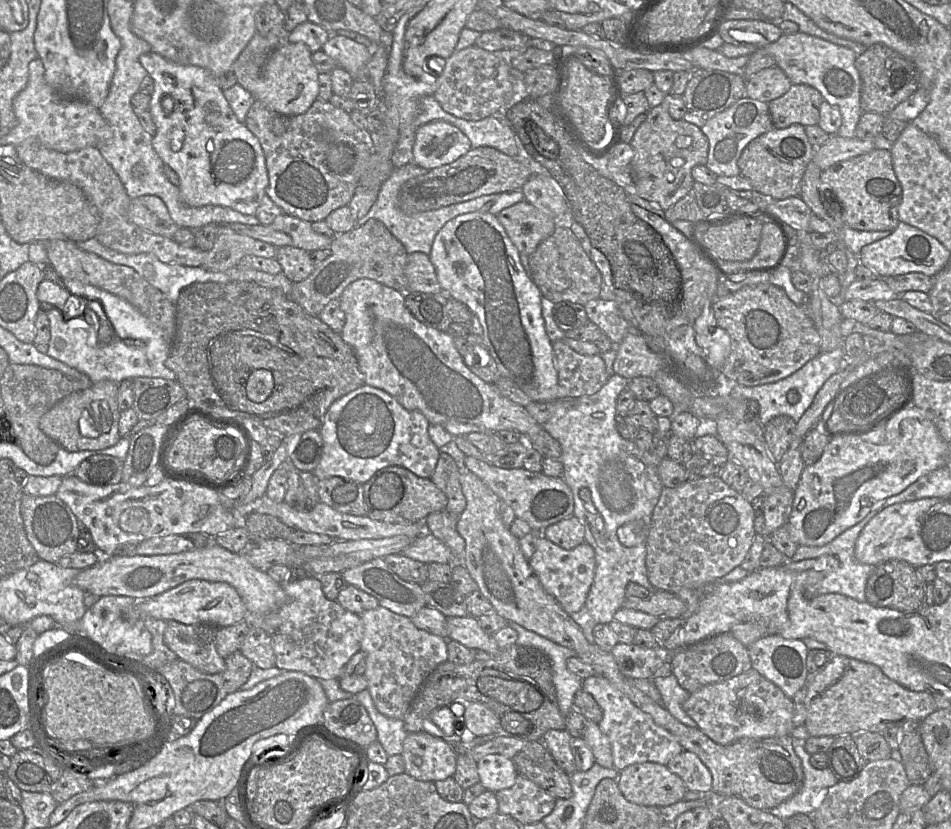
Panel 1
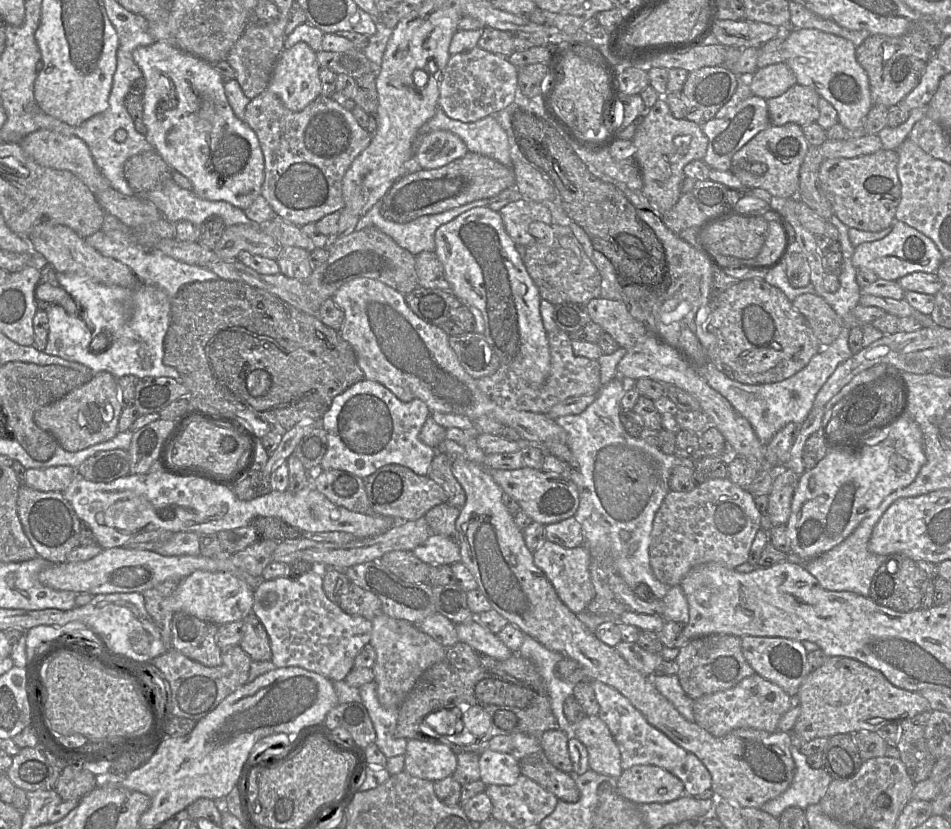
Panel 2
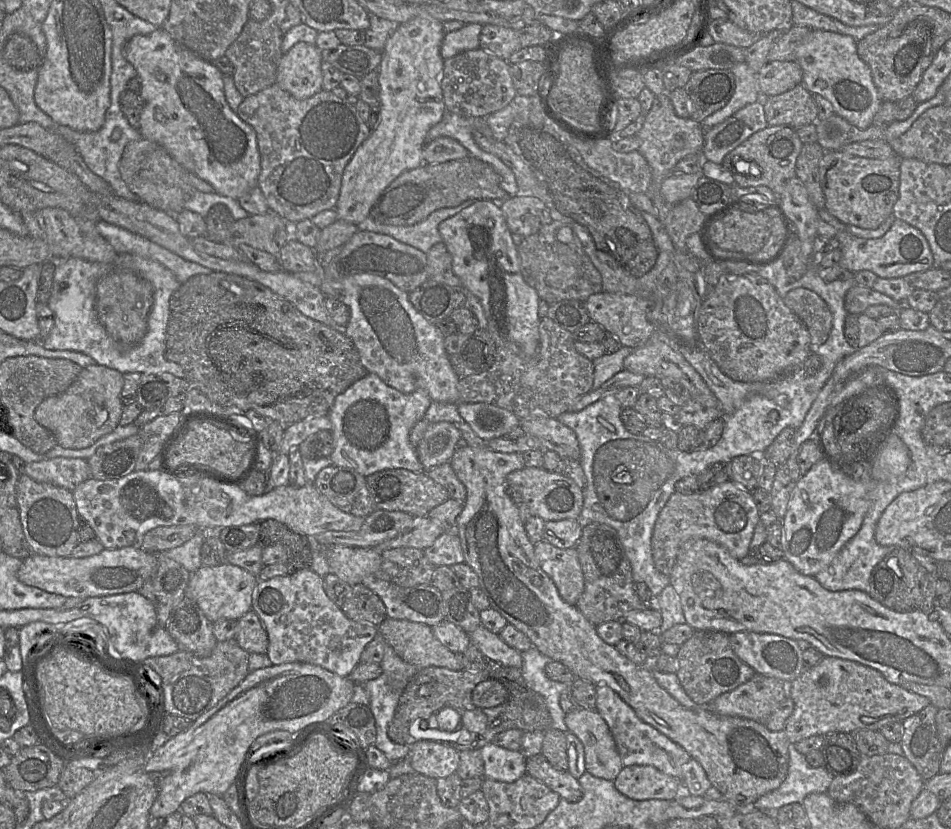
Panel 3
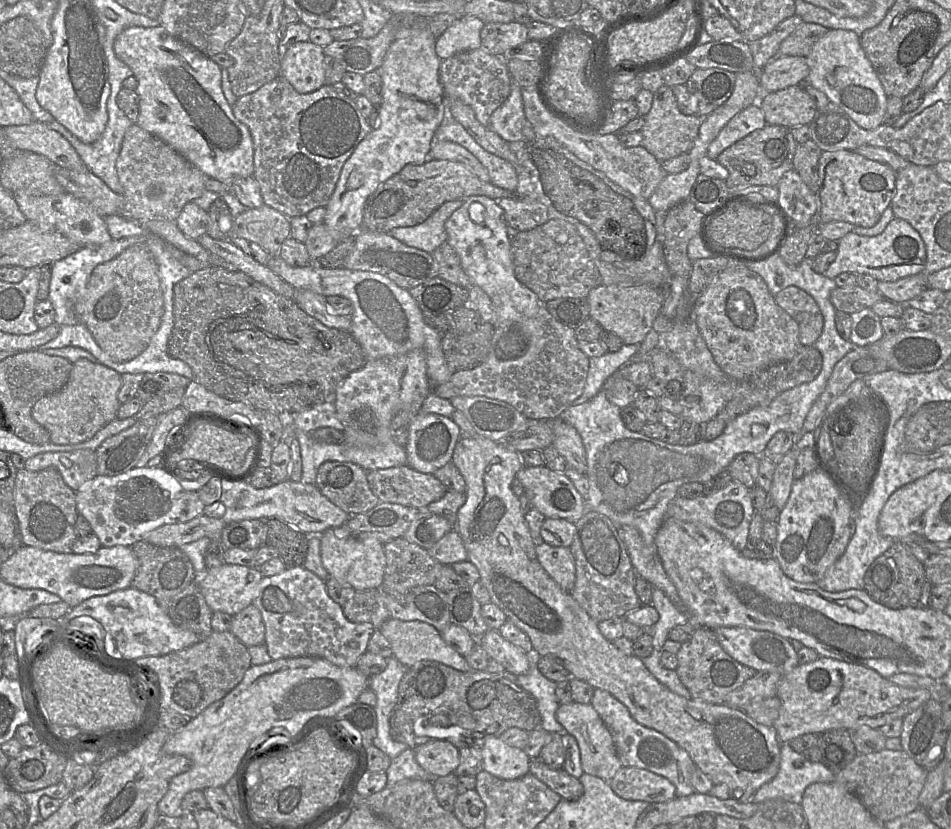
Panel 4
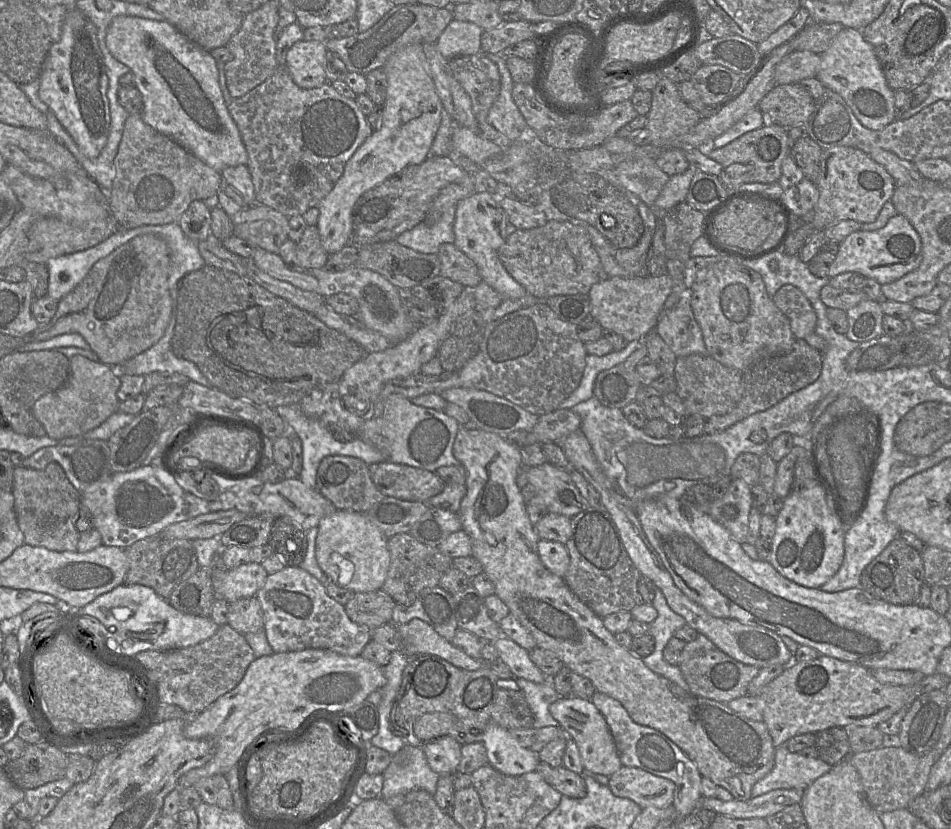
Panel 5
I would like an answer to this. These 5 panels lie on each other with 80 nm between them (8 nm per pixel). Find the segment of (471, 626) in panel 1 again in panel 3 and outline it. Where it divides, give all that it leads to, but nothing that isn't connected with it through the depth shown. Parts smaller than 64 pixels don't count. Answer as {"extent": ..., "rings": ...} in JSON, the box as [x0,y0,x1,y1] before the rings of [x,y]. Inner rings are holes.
{"extent":[469,625,522,667],"rings":[[[480,625],[469,634],[469,637],[472,644],[484,655],[484,658],[489,658],[502,667],[522,667],[522,653],[509,646],[499,634]]]}

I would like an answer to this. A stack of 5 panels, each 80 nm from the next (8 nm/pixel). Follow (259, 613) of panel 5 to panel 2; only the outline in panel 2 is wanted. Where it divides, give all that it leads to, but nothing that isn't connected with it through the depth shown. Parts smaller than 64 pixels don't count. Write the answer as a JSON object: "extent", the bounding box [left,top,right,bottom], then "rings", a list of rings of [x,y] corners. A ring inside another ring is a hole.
{"extent":[239,614,271,661],"rings":[[[253,614],[244,619],[244,634],[239,646],[253,661],[271,660],[269,636],[261,621]]]}

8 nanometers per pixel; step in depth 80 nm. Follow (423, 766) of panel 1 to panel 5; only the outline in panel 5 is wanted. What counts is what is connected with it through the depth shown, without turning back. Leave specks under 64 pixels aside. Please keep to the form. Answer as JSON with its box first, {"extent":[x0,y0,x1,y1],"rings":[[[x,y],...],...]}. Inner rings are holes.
{"extent":[423,736,461,775],"rings":[[[451,736],[433,739],[423,747],[430,768],[439,775],[450,775],[457,771],[461,761],[461,745]]]}

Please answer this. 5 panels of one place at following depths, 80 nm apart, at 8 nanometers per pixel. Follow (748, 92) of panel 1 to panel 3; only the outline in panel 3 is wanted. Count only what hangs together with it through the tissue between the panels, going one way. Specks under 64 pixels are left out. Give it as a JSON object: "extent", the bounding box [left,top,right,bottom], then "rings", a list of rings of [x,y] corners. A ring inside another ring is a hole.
{"extent":[756,61,803,96],"rings":[[[773,61],[756,73],[758,92],[775,96],[802,83],[803,71],[796,61]]]}

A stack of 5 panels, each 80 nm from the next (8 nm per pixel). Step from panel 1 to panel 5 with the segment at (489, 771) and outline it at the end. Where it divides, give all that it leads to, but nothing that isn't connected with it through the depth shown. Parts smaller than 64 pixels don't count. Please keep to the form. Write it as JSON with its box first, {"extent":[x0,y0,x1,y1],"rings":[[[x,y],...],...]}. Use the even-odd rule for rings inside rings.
{"extent":[483,724,538,776],"rings":[[[488,724],[483,734],[488,764],[508,776],[520,776],[536,770],[538,753],[525,748],[510,732],[498,724]]]}

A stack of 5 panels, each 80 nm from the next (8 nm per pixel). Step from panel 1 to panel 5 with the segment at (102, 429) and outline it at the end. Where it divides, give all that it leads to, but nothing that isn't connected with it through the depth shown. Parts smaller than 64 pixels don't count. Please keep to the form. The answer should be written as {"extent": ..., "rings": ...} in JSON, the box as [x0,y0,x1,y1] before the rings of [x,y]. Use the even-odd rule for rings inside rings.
{"extent":[33,355,121,440],"rings":[[[75,355],[69,361],[70,374],[65,384],[41,396],[33,405],[33,415],[43,425],[47,436],[57,440],[80,436],[98,427],[118,411],[120,403],[117,391],[121,380],[114,366],[81,355]]]}

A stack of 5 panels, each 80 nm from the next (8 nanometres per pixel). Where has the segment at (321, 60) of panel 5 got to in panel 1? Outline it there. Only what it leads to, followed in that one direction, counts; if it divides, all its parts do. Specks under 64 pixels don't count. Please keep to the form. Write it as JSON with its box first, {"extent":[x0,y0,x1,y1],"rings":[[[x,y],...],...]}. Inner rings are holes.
{"extent":[253,42,318,115],"rings":[[[284,42],[265,62],[259,78],[254,82],[253,97],[275,112],[301,115],[318,99],[318,75],[312,52],[303,42]]]}

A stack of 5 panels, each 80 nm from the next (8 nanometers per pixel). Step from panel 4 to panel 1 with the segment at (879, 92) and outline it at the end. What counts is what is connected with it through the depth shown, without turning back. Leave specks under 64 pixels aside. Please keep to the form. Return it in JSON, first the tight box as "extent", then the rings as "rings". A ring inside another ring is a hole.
{"extent":[763,32,861,138],"rings":[[[803,32],[782,34],[773,43],[763,49],[776,61],[792,84],[806,84],[817,89],[823,99],[832,106],[836,106],[841,114],[842,123],[837,135],[844,138],[855,137],[855,129],[861,115],[860,86],[861,78],[855,60],[857,54],[844,46],[840,46]]]}

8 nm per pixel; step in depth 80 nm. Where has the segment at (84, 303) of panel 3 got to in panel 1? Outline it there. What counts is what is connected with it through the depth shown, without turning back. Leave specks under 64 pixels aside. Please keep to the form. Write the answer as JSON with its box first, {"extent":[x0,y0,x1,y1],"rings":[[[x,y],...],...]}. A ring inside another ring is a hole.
{"extent":[46,279,176,383],"rings":[[[63,279],[63,284],[71,295],[81,299],[81,301],[74,299],[72,303],[84,303],[86,308],[80,316],[74,315],[74,312],[69,313],[69,307],[66,307],[66,304],[64,312],[54,307],[46,313],[50,325],[50,340],[46,353],[48,356],[86,374],[93,383],[102,380],[120,383],[122,380],[136,377],[176,380],[176,374],[165,366],[165,361],[170,353],[171,343],[166,338],[164,339],[163,332],[135,307],[117,295],[78,280]],[[58,338],[65,341],[65,346],[62,350],[58,350],[55,347],[55,341]]]}

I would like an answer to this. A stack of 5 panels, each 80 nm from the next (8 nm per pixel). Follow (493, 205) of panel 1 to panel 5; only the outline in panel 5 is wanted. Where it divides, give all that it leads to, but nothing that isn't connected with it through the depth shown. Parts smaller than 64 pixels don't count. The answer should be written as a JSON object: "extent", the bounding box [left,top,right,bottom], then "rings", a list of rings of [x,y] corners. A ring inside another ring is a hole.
{"extent":[395,207,457,254],"rings":[[[451,207],[443,213],[440,220],[428,225],[421,222],[410,230],[400,234],[395,240],[412,250],[424,254],[437,254],[444,243],[454,243],[453,225],[457,207]]]}

